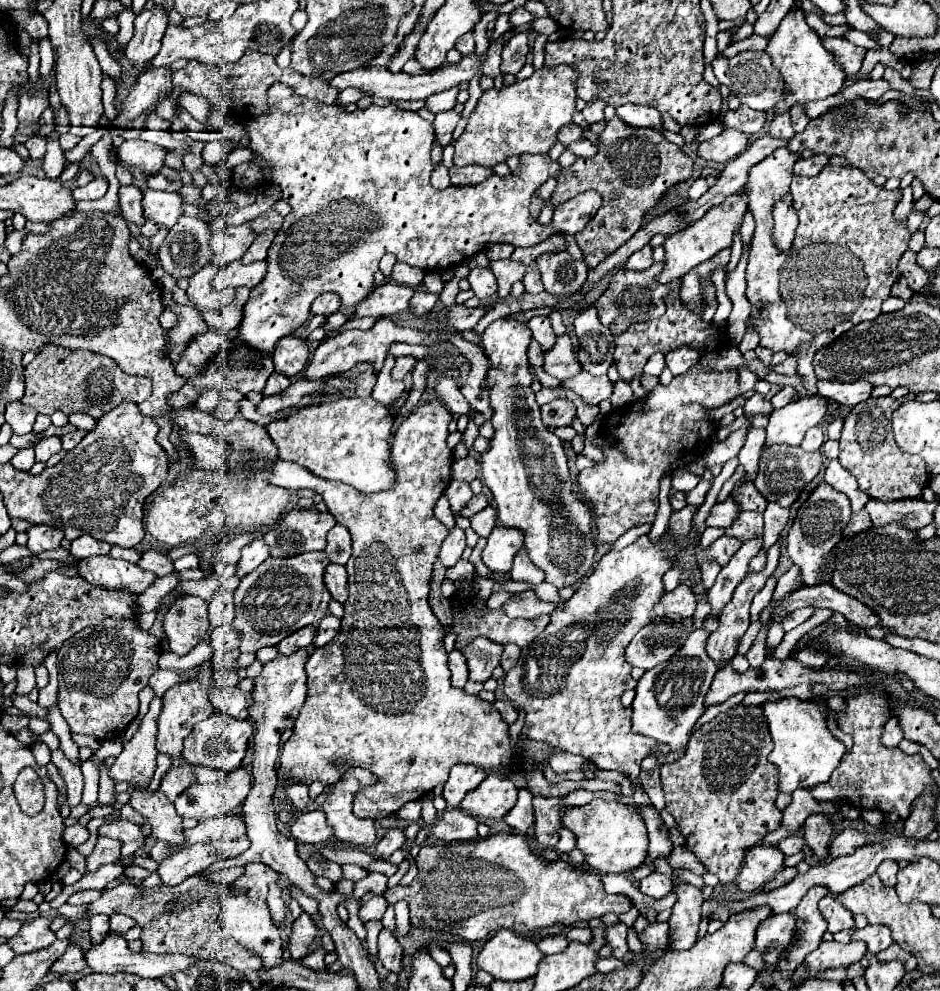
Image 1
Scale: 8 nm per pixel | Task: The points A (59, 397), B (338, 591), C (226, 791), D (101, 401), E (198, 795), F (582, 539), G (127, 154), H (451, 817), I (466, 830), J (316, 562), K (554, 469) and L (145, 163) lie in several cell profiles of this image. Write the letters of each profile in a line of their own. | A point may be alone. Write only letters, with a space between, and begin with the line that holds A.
A D
B
C E
F K
G L
H I
J

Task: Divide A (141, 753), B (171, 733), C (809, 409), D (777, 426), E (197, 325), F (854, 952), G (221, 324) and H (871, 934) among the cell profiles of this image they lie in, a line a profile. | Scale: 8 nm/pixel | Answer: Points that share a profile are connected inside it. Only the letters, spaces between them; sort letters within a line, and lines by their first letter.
A
B
C D
E
F
G
H

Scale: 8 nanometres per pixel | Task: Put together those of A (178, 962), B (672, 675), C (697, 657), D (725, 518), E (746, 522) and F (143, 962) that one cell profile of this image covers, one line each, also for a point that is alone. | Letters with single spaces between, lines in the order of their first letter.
A F
B C
D
E

